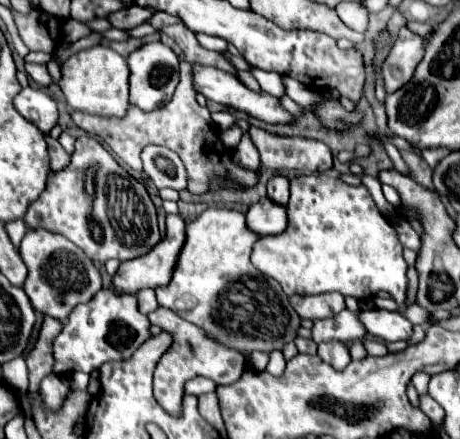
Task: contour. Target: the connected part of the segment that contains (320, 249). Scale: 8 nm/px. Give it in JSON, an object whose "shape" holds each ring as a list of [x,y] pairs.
{"shape":[[[299,175],[291,179],[291,199],[287,203],[287,229],[279,235],[261,237],[253,245],[253,265],[277,279],[287,295],[317,295],[327,291],[339,291],[341,295],[353,295],[357,299],[371,299],[379,291],[387,291],[405,309],[407,299],[407,263],[401,255],[401,243],[393,225],[381,215],[369,191],[359,185],[347,185],[341,179],[327,175]]]}

